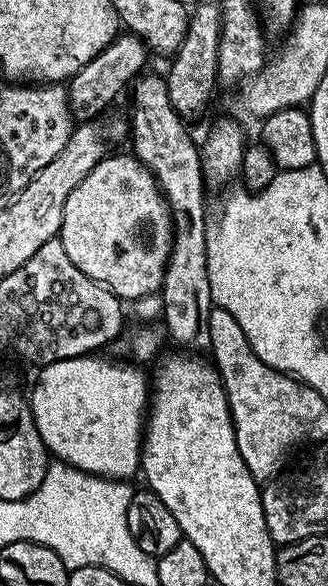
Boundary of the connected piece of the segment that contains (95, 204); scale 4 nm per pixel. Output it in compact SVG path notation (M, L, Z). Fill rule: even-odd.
M131 152L126 154L115 154L112 156L104 156L93 168L93 172L89 172L89 176L85 176L85 180L81 180L81 184L77 184L77 188L73 188L73 192L69 192L69 200L65 200L65 212L61 220L61 228L58 232L58 239L65 248L65 256L69 256L69 260L74 258L165 258L170 256L172 244L172 220L170 208L166 198L157 198L159 188L153 188L155 181L151 172L145 172L145 168L141 168L141 162Z

